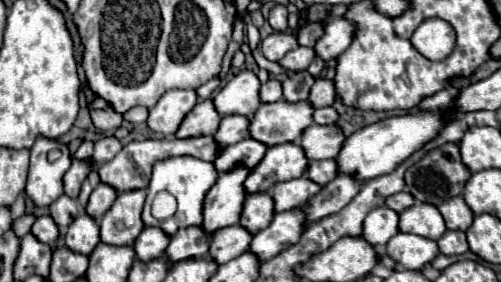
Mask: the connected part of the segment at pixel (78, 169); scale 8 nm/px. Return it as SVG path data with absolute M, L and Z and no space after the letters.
M72 161L70 169L68 169L66 175L64 175L64 193L66 193L70 199L76 199L76 197L78 197L80 185L82 185L84 177L90 173L90 169L92 169L90 163Z

